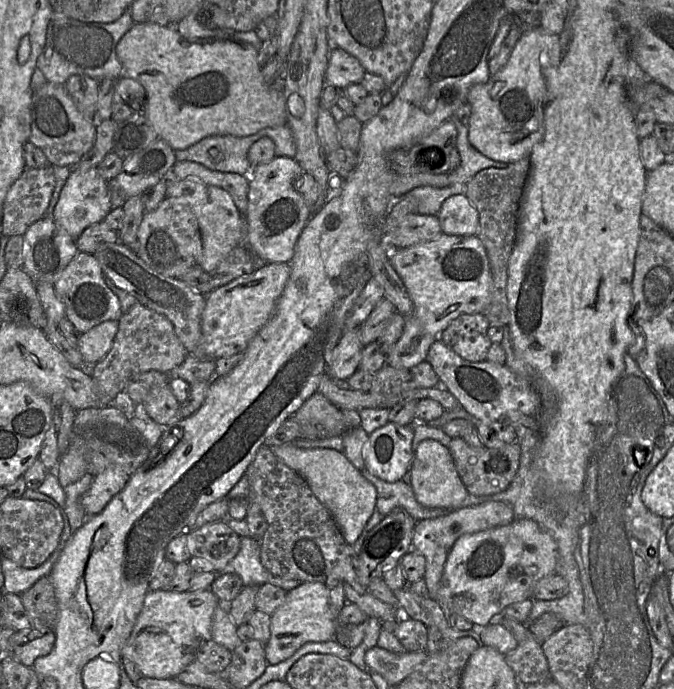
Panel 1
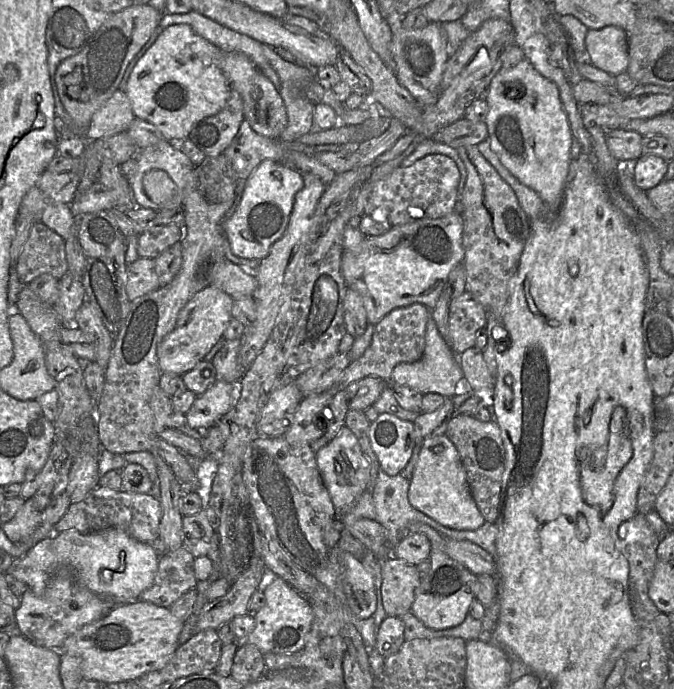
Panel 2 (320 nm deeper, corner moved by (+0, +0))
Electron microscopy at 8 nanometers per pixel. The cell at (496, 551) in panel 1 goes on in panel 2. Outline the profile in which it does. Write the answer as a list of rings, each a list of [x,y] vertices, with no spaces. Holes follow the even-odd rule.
[[[413,522],[408,526],[410,533],[422,533],[431,542],[432,550],[429,557],[431,569],[420,580],[416,590],[415,601],[411,612],[428,628],[443,630],[460,625],[469,614],[472,601],[478,593],[477,575],[453,560],[444,551],[446,537],[424,523]]]

